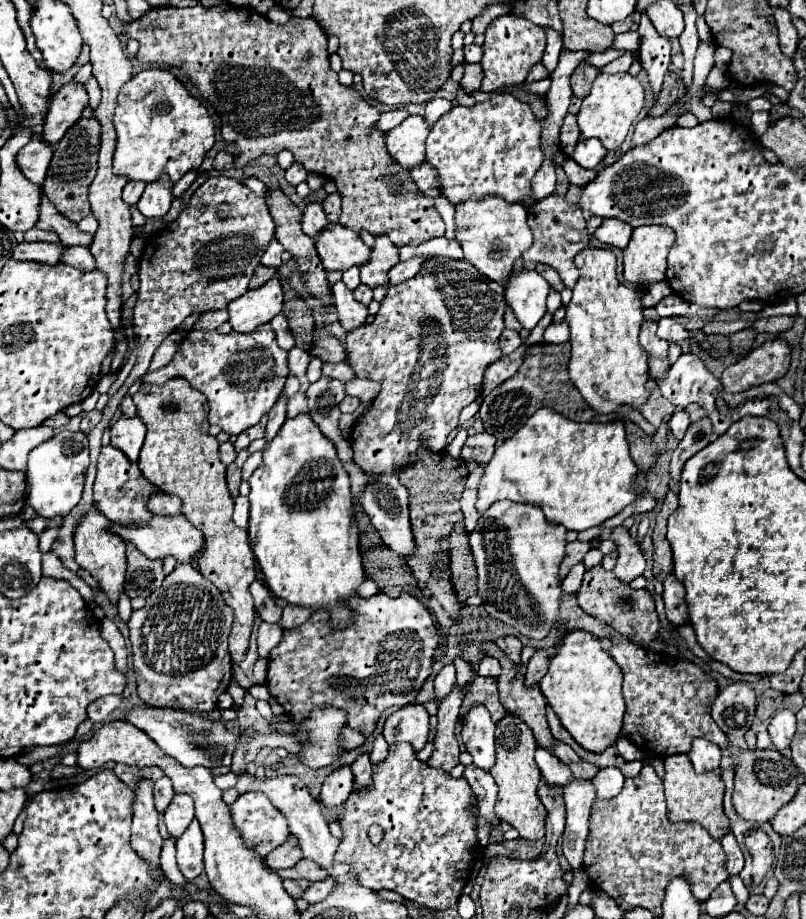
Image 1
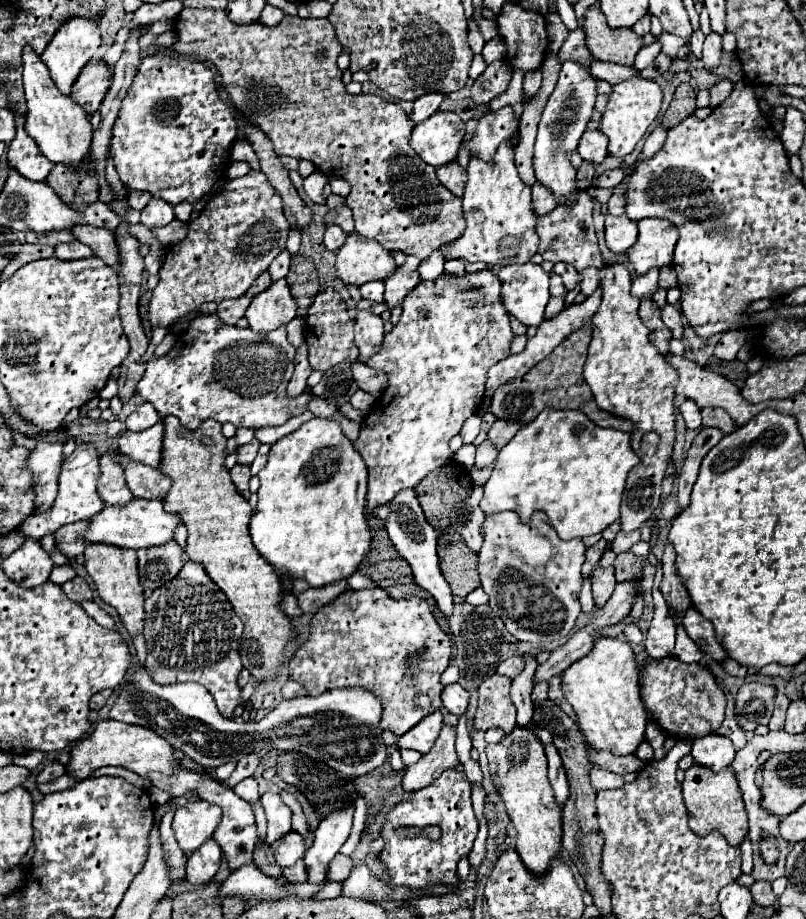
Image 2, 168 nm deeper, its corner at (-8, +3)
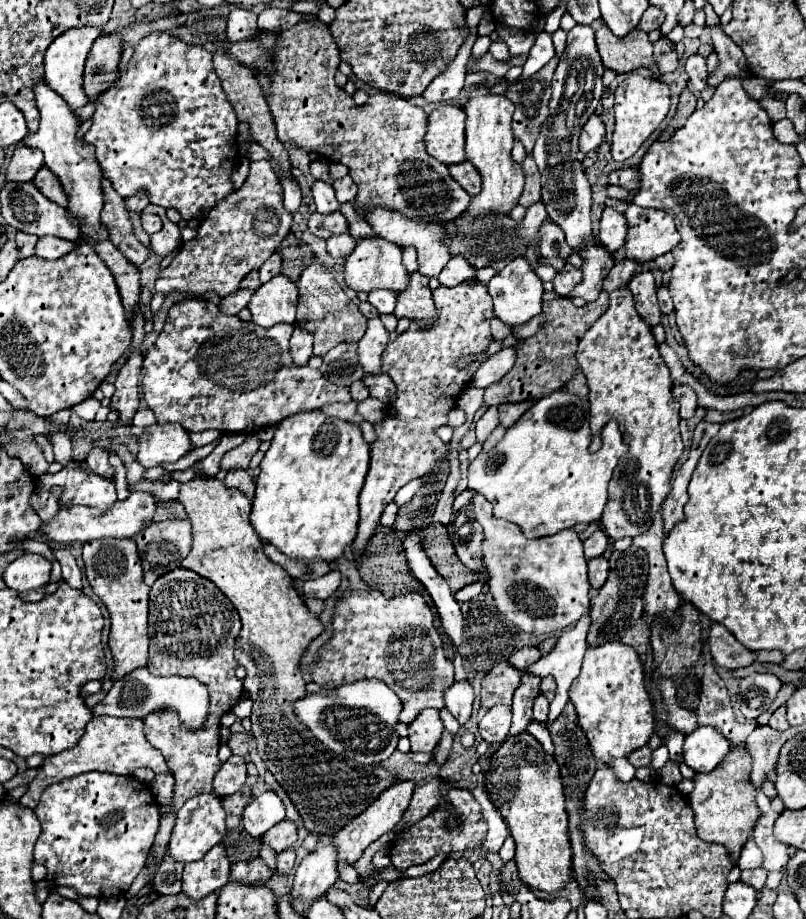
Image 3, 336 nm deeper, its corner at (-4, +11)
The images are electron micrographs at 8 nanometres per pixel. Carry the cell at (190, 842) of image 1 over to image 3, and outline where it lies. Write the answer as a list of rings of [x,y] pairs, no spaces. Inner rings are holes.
[[[213,846],[201,860],[185,864],[183,872],[183,892],[193,900],[199,900],[211,892],[217,892],[229,880],[229,858],[225,846]]]

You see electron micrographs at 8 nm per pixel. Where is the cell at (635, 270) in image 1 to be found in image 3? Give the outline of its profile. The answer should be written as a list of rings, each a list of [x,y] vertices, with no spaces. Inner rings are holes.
[[[631,204],[625,210],[629,232],[625,240],[625,256],[635,262],[657,258],[679,244],[679,232],[667,212],[653,208],[639,208]]]

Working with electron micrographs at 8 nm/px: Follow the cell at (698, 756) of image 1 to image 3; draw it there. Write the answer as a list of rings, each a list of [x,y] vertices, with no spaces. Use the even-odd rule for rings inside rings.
[[[699,726],[695,732],[685,736],[683,758],[695,772],[711,772],[729,754],[729,740],[715,728]]]

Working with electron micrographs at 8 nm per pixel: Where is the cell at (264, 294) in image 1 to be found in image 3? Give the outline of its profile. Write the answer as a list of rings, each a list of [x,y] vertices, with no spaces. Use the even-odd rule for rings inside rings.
[[[277,274],[273,280],[261,284],[255,290],[249,310],[253,322],[263,328],[275,326],[279,322],[293,324],[297,310],[297,286],[283,274]]]

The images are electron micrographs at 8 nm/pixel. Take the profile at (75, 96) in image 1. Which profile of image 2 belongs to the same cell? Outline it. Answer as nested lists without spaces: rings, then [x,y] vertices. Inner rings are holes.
[[[89,60],[83,72],[79,74],[77,82],[73,84],[71,98],[75,98],[85,108],[87,114],[93,114],[103,102],[111,78],[113,78],[111,66],[107,66],[103,60]]]

